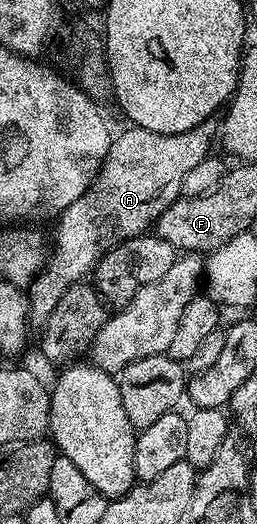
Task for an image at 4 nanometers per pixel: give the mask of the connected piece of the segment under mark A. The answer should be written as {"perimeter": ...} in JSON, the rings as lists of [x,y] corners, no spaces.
{"perimeter":[[[209,118],[203,123],[196,124],[187,132],[159,133],[155,135],[146,129],[128,127],[121,134],[114,136],[109,142],[109,150],[101,164],[101,170],[95,175],[95,179],[71,203],[71,207],[64,209],[59,214],[56,222],[57,234],[51,237],[51,252],[40,273],[29,282],[27,292],[29,295],[29,324],[33,327],[43,327],[47,319],[51,319],[51,311],[55,311],[63,291],[71,287],[76,281],[85,281],[96,270],[97,264],[103,260],[106,253],[112,251],[117,245],[129,241],[133,237],[142,236],[148,227],[156,226],[159,215],[183,195],[182,187],[184,176],[188,174],[203,159],[210,156],[219,133],[219,123],[216,118]]]}

